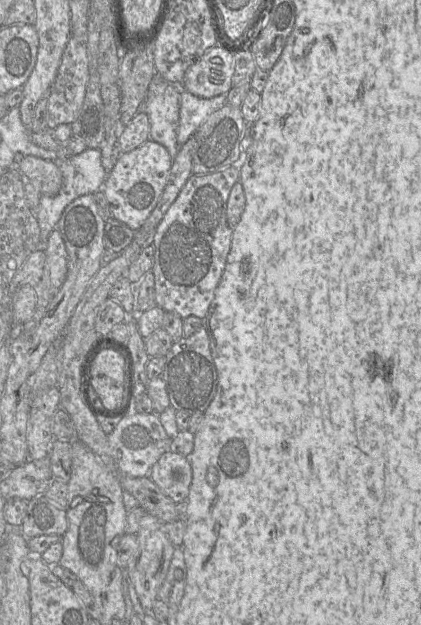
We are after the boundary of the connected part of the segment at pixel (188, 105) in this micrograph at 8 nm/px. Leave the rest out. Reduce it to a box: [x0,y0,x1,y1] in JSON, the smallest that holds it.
[177,88,227,146]

